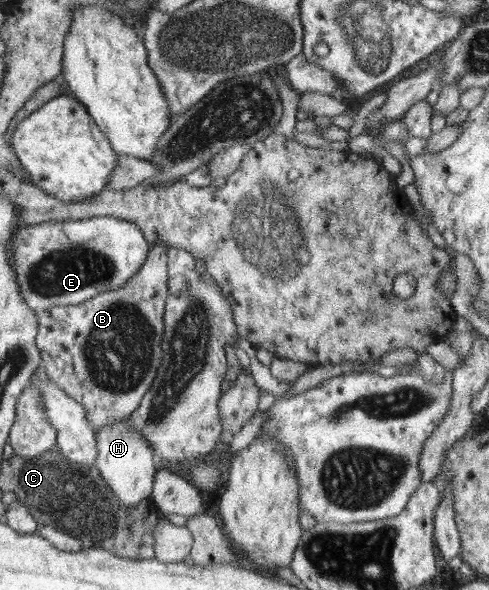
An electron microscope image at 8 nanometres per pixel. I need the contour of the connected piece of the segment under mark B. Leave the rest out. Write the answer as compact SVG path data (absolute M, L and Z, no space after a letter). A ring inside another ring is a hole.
M157 241L153 247L141 270L120 289L107 290L77 305L55 306L38 312L36 346L40 348L47 376L85 408L95 432L131 416L152 386L162 360L163 316L168 294L167 253L170 247L163 241Z

